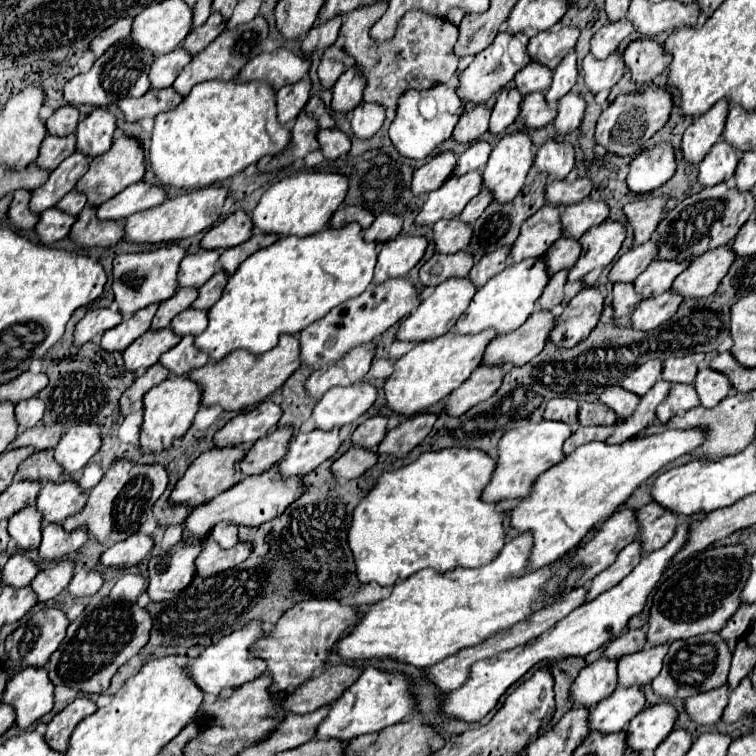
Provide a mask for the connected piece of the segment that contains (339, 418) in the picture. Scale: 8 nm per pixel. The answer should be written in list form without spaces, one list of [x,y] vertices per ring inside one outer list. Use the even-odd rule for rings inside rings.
[[[364,380],[352,386],[336,386],[328,390],[312,412],[316,428],[330,430],[358,420],[376,402],[376,394],[376,386]]]

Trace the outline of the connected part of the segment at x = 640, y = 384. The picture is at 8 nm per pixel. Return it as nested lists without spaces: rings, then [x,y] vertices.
[[[648,360],[646,364],[638,366],[636,370],[632,370],[622,382],[620,386],[636,396],[644,396],[660,378],[662,374],[662,362],[660,360]]]

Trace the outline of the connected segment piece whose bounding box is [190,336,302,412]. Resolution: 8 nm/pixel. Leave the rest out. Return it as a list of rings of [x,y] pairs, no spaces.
[[[282,336],[278,340],[278,348],[272,348],[266,352],[266,356],[254,356],[252,352],[232,352],[226,356],[226,360],[218,360],[218,364],[204,364],[204,368],[198,368],[190,372],[190,376],[202,384],[202,404],[218,404],[224,410],[242,412],[248,406],[254,406],[262,402],[268,394],[272,394],[276,388],[280,388],[294,370],[300,368],[300,342],[298,336]]]

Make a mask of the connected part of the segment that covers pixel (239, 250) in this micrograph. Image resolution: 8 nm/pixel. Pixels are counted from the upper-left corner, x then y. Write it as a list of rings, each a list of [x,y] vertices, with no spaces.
[[[256,232],[250,240],[246,240],[246,242],[234,246],[234,248],[230,248],[230,250],[224,250],[222,256],[220,256],[220,264],[222,264],[222,268],[224,268],[228,274],[234,274],[236,268],[238,268],[250,254],[254,254],[254,252],[258,252],[258,250],[262,250],[262,248],[274,244],[276,240],[278,240],[278,236],[262,236],[262,232]]]

